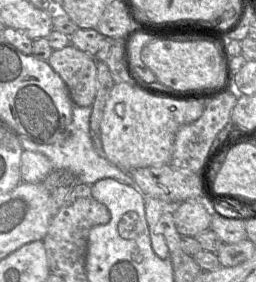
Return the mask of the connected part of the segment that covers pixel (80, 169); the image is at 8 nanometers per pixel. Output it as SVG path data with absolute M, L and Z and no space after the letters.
M74 105L73 107L73 119L71 123L71 131L69 136L60 143L45 145L35 143L26 137L19 137L20 144L24 151L33 151L45 155L51 162L53 170L66 170L75 176L78 183L93 185L100 179L112 178L124 183L137 192L141 192L140 187L131 177L130 173L122 171L111 162L109 162L105 156L97 151L92 141L92 135L90 131L90 116L92 113L92 107L79 107Z

